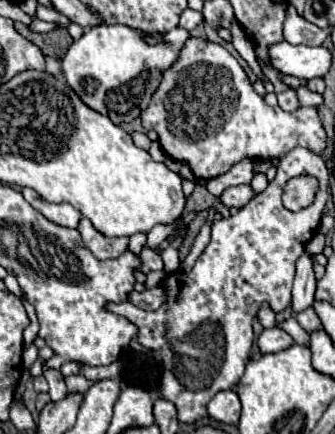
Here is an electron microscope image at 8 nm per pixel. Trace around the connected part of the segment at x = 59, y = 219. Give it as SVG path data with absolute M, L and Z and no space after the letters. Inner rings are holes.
M22 190L24 198L28 200L28 204L32 204L32 208L36 208L40 214L44 214L50 222L58 224L58 226L66 226L66 228L78 228L78 222L82 218L82 214L70 206L70 204L50 204L46 200L42 200L34 190Z

